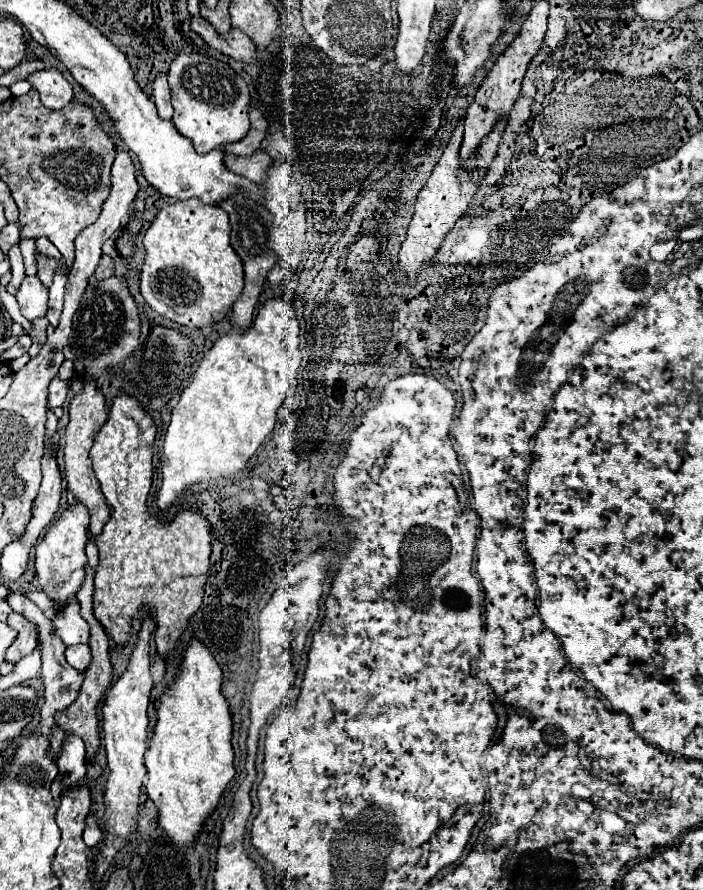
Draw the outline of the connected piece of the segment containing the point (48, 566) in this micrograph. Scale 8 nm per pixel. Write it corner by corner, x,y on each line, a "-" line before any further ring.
74,500
52,526
46,528
40,544
36,546
36,572
42,584
42,590
58,602
58,606
66,606
72,596
80,590
84,582
84,564
86,560
86,526
90,524
88,508

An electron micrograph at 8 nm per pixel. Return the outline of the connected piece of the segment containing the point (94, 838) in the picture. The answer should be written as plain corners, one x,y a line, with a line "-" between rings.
88,816
86,818
86,826
84,826
84,834
82,834
82,840
86,846
96,846
100,840
102,840
102,828
100,824
96,822
94,816

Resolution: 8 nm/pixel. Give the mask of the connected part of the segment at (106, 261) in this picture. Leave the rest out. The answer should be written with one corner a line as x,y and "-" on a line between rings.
102,256
102,260
98,262
96,270
94,270
94,276
96,280
104,280
104,276
112,276
114,274
114,262
110,256

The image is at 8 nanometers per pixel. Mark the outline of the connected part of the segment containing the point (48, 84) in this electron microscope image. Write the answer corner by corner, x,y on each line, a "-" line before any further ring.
56,68
32,72
28,76
28,80
30,80
32,88
36,88
40,92
42,104
46,104
50,110
60,110
74,98
72,86
62,76
62,72

